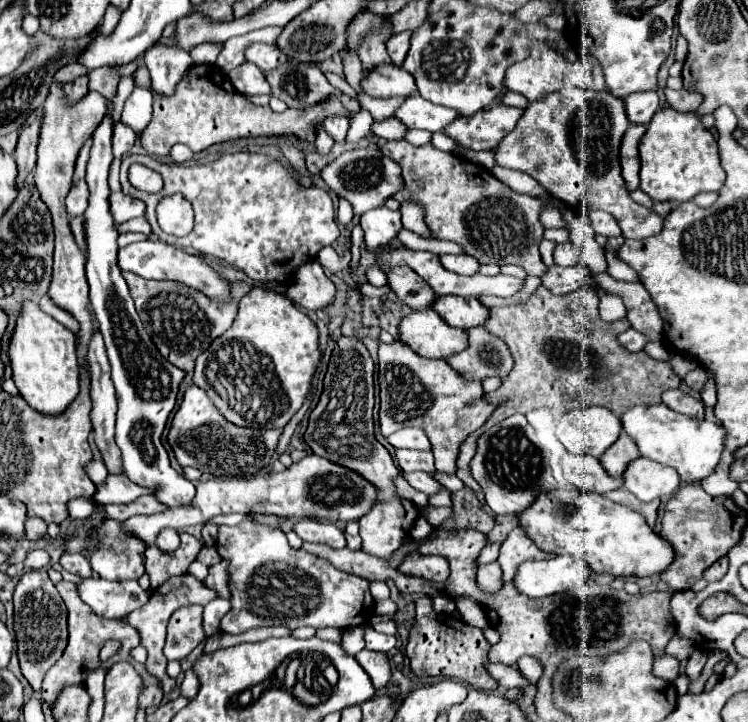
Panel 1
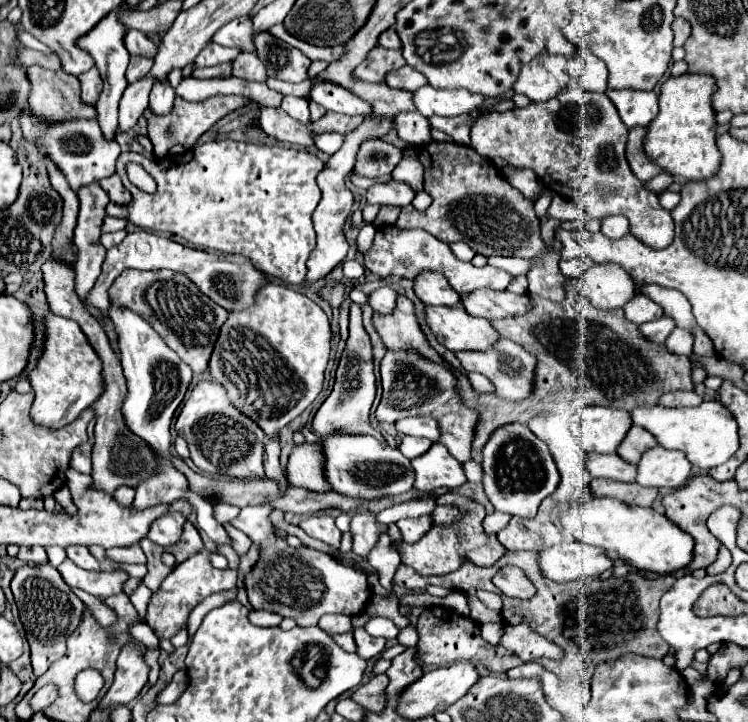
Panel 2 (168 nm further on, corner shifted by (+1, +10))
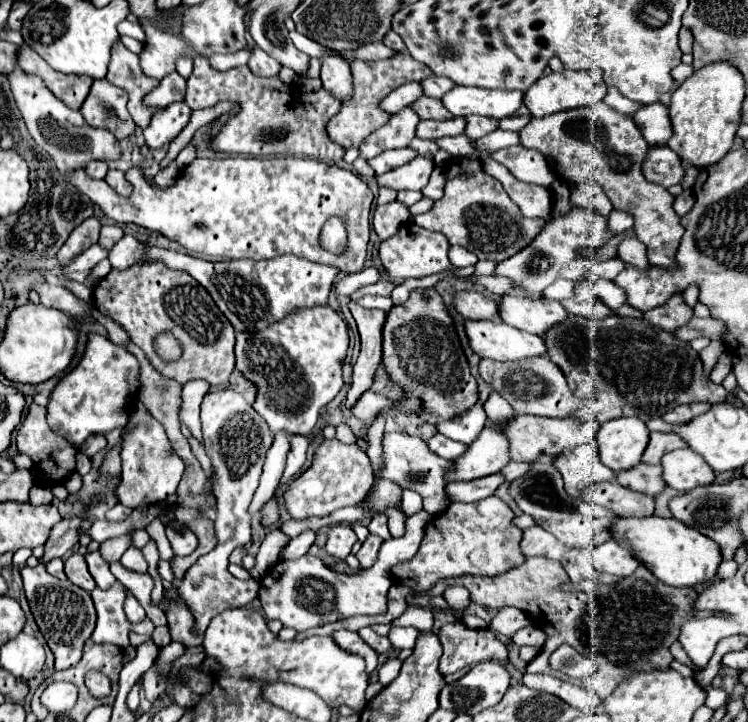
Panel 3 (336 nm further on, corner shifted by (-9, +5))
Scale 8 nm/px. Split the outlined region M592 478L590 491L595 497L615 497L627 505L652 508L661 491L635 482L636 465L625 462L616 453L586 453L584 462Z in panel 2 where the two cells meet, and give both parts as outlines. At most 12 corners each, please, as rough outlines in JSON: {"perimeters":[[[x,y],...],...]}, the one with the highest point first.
{"perimeters":[[[586,453],[592,479],[635,482],[636,465],[616,453]],[[592,479],[595,497],[652,508],[661,491],[637,482]]]}

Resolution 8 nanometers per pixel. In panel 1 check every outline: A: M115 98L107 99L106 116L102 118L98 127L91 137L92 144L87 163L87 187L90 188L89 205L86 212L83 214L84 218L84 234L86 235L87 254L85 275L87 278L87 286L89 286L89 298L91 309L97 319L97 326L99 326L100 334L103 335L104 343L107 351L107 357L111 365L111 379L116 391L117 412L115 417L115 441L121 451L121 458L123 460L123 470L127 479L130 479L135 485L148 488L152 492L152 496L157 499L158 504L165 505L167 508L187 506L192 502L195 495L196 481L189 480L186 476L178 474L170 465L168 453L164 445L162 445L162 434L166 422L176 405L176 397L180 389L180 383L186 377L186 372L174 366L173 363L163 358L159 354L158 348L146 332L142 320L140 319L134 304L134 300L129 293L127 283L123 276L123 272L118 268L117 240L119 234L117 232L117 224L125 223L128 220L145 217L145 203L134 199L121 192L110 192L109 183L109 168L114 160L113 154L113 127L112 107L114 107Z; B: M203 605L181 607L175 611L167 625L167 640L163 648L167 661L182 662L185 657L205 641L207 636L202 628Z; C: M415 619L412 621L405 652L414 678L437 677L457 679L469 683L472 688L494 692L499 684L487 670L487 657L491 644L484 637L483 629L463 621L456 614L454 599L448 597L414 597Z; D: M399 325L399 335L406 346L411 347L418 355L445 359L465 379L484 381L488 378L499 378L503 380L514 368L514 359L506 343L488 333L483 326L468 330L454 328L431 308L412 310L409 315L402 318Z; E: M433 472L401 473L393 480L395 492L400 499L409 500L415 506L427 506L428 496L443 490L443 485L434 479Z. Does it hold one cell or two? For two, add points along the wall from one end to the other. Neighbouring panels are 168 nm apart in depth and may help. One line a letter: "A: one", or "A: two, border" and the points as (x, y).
A: two, border (110, 192), (108, 195), (109, 212), (116, 224)
B: one
C: two, border (431, 597), (429, 599), (431, 605), (437, 612), (455, 614)
D: two, border (467, 330), (466, 346), (446, 359)
E: two, border (402, 473), (403, 477), (412, 486), (427, 496)

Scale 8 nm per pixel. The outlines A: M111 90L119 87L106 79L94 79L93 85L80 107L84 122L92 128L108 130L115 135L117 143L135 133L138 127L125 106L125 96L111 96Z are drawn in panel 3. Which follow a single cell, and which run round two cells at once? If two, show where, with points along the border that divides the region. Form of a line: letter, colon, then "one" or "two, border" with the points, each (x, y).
A: one

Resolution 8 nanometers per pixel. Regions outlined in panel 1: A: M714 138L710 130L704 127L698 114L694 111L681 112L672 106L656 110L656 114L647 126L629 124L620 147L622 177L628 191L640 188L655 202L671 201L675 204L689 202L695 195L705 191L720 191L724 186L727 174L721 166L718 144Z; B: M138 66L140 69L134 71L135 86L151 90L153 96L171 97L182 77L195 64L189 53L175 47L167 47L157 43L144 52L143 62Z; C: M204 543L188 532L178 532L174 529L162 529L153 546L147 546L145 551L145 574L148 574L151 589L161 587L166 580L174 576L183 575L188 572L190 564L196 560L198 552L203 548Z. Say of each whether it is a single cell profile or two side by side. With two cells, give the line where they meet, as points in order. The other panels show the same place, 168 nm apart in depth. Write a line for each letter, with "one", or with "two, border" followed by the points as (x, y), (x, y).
A: two, border (647, 126), (638, 142), (640, 162), (638, 173), (639, 187)
B: two, border (141, 64), (147, 68), (149, 73), (150, 89)
C: two, border (179, 532), (180, 543), (170, 552), (161, 551), (155, 543)

